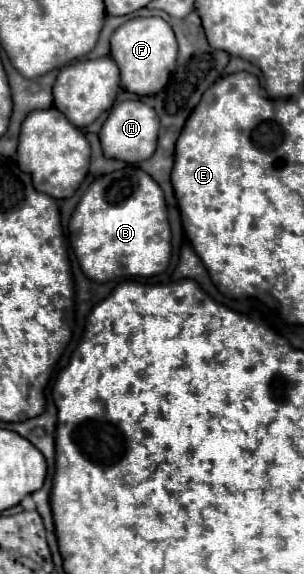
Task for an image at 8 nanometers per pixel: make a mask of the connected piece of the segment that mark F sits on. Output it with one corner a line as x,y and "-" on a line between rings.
135,17
123,23
111,37
111,57
121,69
121,85
141,97
159,93
173,69
177,59
177,39
167,21
161,17

